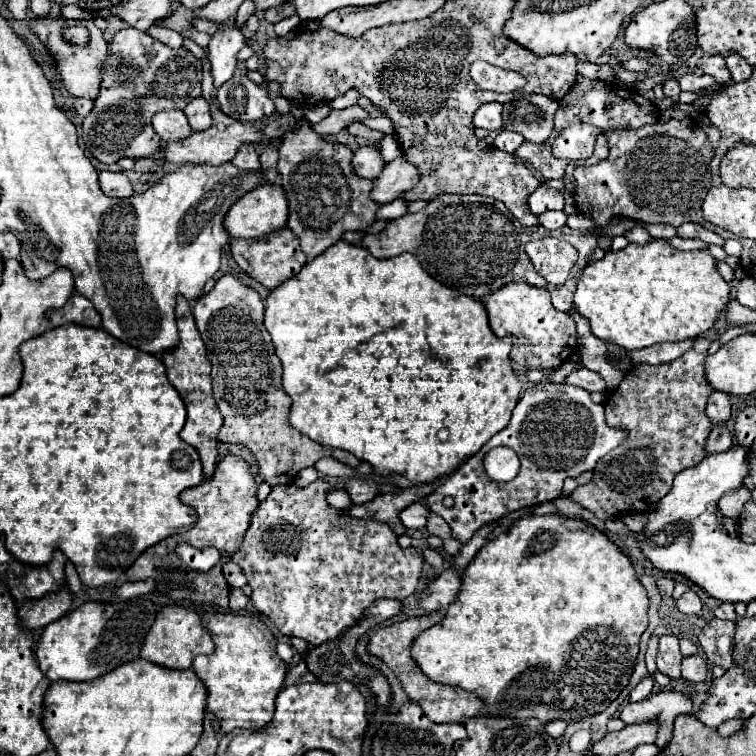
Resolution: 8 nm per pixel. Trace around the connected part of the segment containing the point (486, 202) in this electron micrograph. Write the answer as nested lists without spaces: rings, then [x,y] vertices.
[[[442,194],[442,196],[434,198],[432,202],[428,202],[428,206],[422,212],[396,218],[396,220],[388,222],[388,226],[378,234],[366,234],[362,244],[376,258],[394,258],[402,252],[410,252],[420,260],[424,270],[432,278],[442,282],[444,286],[454,288],[460,294],[466,294],[472,298],[482,298],[486,294],[500,290],[508,282],[520,282],[522,274],[532,272],[532,264],[528,262],[528,254],[524,252],[524,244],[534,238],[544,238],[544,236],[554,236],[558,240],[566,240],[578,250],[580,258],[575,264],[576,272],[592,260],[592,252],[598,248],[598,238],[592,232],[578,232],[568,226],[562,226],[552,232],[540,224],[538,226],[524,226],[516,220],[516,216],[502,202],[498,202],[494,198],[486,198],[486,196],[476,196],[476,194]]]

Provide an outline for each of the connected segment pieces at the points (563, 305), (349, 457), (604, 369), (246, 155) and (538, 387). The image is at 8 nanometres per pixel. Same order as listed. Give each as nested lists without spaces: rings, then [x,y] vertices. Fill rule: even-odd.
[[[572,274],[572,276],[568,278],[568,282],[564,282],[562,286],[552,286],[552,284],[548,284],[548,282],[544,284],[544,280],[540,280],[540,284],[550,290],[554,308],[558,308],[558,310],[568,310],[568,306],[572,306],[572,296],[574,296],[574,292],[576,292],[574,274]]]
[[[226,274],[216,280],[214,288],[208,294],[200,296],[194,302],[192,314],[194,314],[196,326],[200,330],[200,336],[206,344],[208,358],[212,362],[214,400],[220,408],[222,418],[224,418],[224,424],[218,432],[218,440],[220,442],[234,442],[234,444],[242,442],[244,446],[248,446],[258,460],[260,474],[262,474],[264,482],[268,482],[270,486],[292,484],[298,470],[302,470],[306,466],[314,466],[324,456],[334,456],[352,468],[360,466],[360,460],[354,454],[344,452],[344,450],[336,450],[336,448],[326,448],[290,426],[288,412],[290,412],[292,402],[290,402],[290,396],[286,396],[286,392],[282,388],[282,364],[280,364],[280,358],[276,356],[270,334],[264,328],[264,302],[254,288],[244,286],[238,278]]]
[[[570,308],[568,314],[574,318],[574,322],[578,326],[578,348],[582,352],[584,366],[590,368],[590,370],[596,370],[602,378],[606,378],[608,392],[614,392],[616,386],[622,382],[624,374],[620,374],[610,362],[604,360],[604,346],[606,346],[606,342],[602,342],[600,338],[592,336],[590,322],[586,318],[582,318],[582,314],[576,308]]]
[[[246,142],[238,148],[234,160],[232,160],[234,166],[238,166],[240,170],[258,170],[260,168],[260,162],[258,162],[258,152],[256,152],[256,146]]]
[[[550,382],[534,384],[516,404],[510,424],[490,438],[488,444],[470,460],[466,460],[444,484],[440,484],[438,490],[428,496],[428,506],[448,522],[452,536],[466,544],[480,526],[494,522],[508,512],[558,498],[568,476],[576,478],[582,472],[592,470],[604,454],[620,446],[626,438],[626,430],[606,424],[604,406],[594,404],[584,388],[570,384],[556,386]],[[496,446],[512,448],[522,462],[522,468],[512,482],[494,482],[486,478],[482,458]],[[446,496],[454,498],[454,506],[446,508],[442,504]]]

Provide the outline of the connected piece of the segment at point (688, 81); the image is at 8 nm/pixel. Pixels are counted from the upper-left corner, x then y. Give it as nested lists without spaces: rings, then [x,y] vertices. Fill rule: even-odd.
[[[692,72],[684,74],[680,80],[678,80],[680,88],[684,92],[698,92],[698,90],[704,90],[704,88],[710,88],[716,84],[716,80],[712,80],[708,74],[702,74],[702,76],[696,76]]]

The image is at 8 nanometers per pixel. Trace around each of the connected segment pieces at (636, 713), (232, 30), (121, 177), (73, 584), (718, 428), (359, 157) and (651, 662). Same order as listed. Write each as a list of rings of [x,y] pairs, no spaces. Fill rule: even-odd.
[[[664,690],[664,692],[644,698],[640,702],[626,704],[620,712],[620,720],[626,724],[634,724],[634,722],[644,722],[648,718],[660,718],[662,742],[658,742],[658,748],[664,750],[672,740],[676,716],[688,714],[692,710],[694,710],[694,706],[692,706],[690,696],[672,692],[672,690]]]
[[[236,26],[218,28],[216,34],[210,38],[208,52],[210,52],[212,76],[216,88],[220,88],[226,80],[232,78],[238,64],[238,52],[244,46],[246,46],[246,38]]]
[[[102,170],[100,172],[100,188],[104,190],[106,196],[112,196],[112,198],[128,198],[134,194],[132,184],[124,172]]]
[[[68,562],[68,564],[66,564],[66,568],[64,568],[64,572],[66,572],[66,580],[68,580],[70,590],[72,590],[72,592],[78,592],[78,590],[82,588],[82,582],[80,582],[80,578],[78,578],[78,572],[76,572],[74,564],[72,564],[72,562]]]
[[[720,422],[720,424],[714,424],[708,440],[706,440],[706,452],[708,454],[716,454],[716,452],[724,452],[728,450],[730,446],[734,444],[734,438],[728,430],[728,424],[726,422]]]
[[[370,144],[368,146],[360,146],[354,152],[352,166],[354,166],[356,174],[360,174],[364,178],[376,178],[384,168],[384,160],[382,160],[380,148],[378,146],[370,146]]]
[[[650,636],[648,650],[646,650],[646,666],[650,674],[656,672],[656,652],[658,652],[658,636]]]

